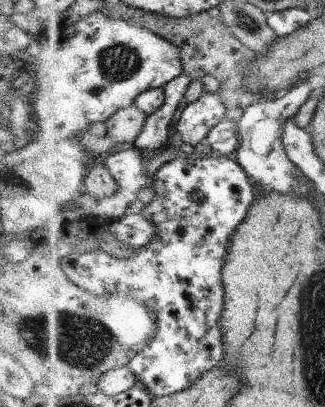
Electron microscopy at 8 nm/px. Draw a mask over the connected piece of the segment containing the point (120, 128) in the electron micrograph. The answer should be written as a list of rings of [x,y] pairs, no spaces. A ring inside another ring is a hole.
[[[137,104],[117,112],[108,122],[108,135],[116,143],[132,143],[140,138],[148,115]]]

